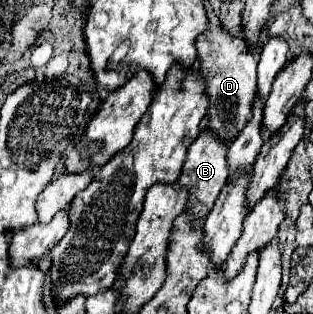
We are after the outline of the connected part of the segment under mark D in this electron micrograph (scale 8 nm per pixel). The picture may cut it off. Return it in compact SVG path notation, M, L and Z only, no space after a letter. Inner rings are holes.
M221 24L207 28L203 34L199 34L197 52L201 56L199 68L207 82L207 96L209 96L207 128L225 142L233 142L251 116L251 104L255 100L257 60L253 58L247 44L241 38L231 36L231 32Z

